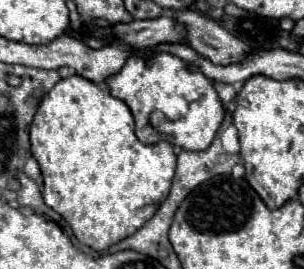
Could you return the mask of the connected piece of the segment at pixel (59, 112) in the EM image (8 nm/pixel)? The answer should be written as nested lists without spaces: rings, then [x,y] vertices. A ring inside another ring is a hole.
[[[79,75],[61,79],[43,97],[31,123],[31,153],[43,173],[45,203],[71,225],[79,243],[93,251],[109,249],[121,239],[133,235],[153,217],[171,189],[177,159],[173,145],[167,141],[155,145],[139,143],[129,107],[121,99],[115,99],[105,87]]]

